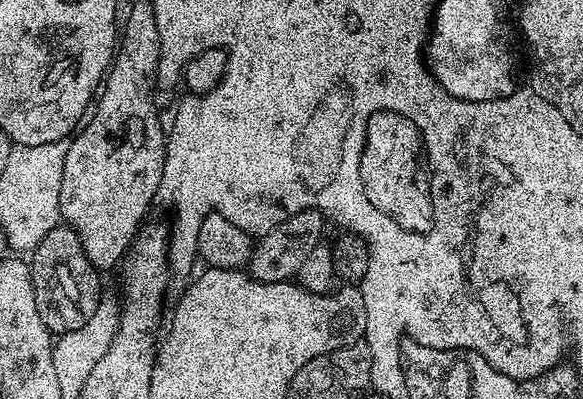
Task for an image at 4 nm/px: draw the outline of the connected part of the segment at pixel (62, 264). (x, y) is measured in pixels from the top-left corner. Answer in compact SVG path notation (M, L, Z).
M60 224L52 228L52 232L48 232L48 236L44 236L44 240L40 240L40 244L29 255L28 261L36 305L52 335L67 334L80 328L80 324L84 324L84 320L96 312L104 283L98 279L101 278L100 271L88 260L80 236L72 227Z

